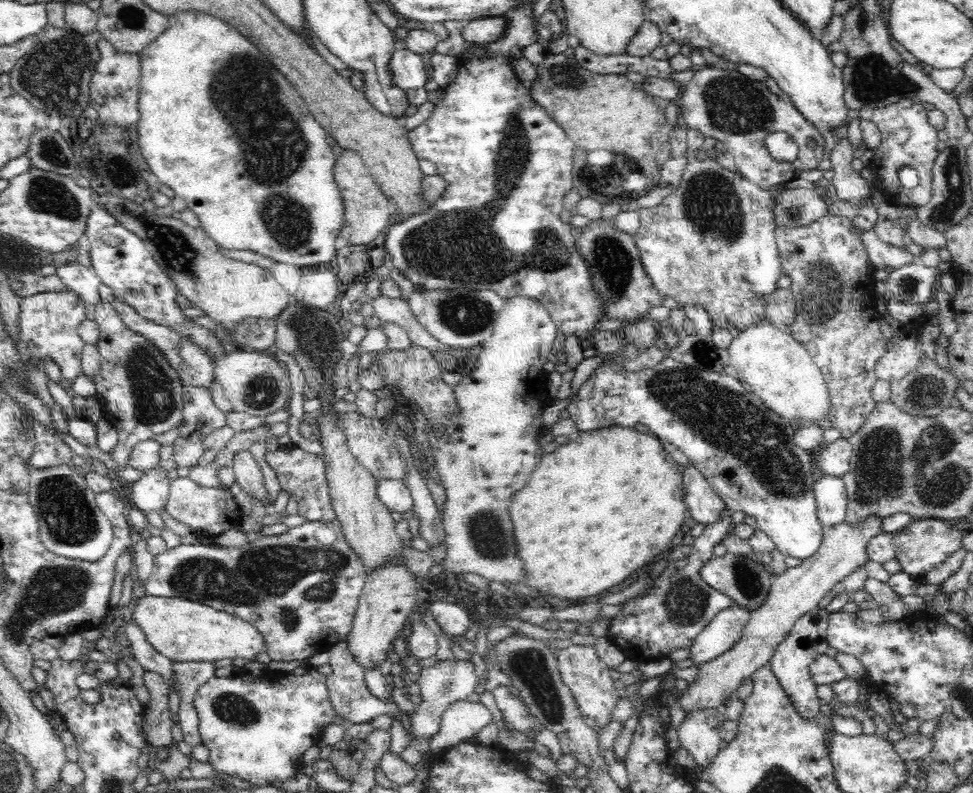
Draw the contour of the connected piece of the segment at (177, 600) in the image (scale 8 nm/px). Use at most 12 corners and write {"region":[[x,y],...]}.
{"region":[[146,594],[126,614],[172,662],[256,661],[252,624]]}

